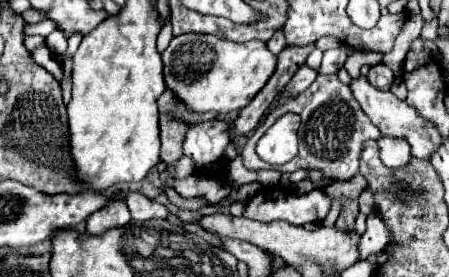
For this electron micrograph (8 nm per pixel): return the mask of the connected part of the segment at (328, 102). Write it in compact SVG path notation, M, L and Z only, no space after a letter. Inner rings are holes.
M318 75L318 79L298 97L290 99L288 103L284 103L278 111L270 113L266 117L266 121L252 133L252 137L248 139L248 143L244 145L242 151L242 161L244 167L250 171L260 171L260 169L278 169L278 171L296 171L296 169L318 169L322 171L326 177L334 179L334 181L350 181L356 173L358 173L358 159L360 159L360 151L362 145L368 139L380 139L384 137L378 127L374 127L374 123L370 123L370 119L366 119L366 113L362 111L362 107L358 107L358 101L354 99L350 87L346 87L336 75ZM284 113L298 113L302 117L302 127L300 127L300 153L284 163L284 165L276 165L276 167L262 161L256 155L256 143L258 139L271 127L277 119Z

